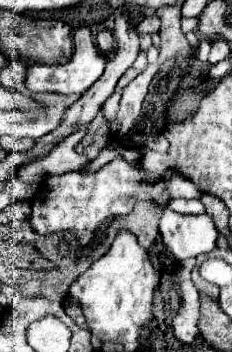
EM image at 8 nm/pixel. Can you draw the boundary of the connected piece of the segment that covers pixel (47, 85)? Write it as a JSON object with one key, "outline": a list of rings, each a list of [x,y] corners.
{"outline":[[[78,28],[74,32],[74,54],[72,58],[62,66],[46,66],[46,64],[32,64],[28,66],[26,86],[32,92],[58,92],[58,94],[82,94],[102,76],[102,70],[106,66],[106,58],[100,54],[92,40],[92,32],[88,28]]]}

